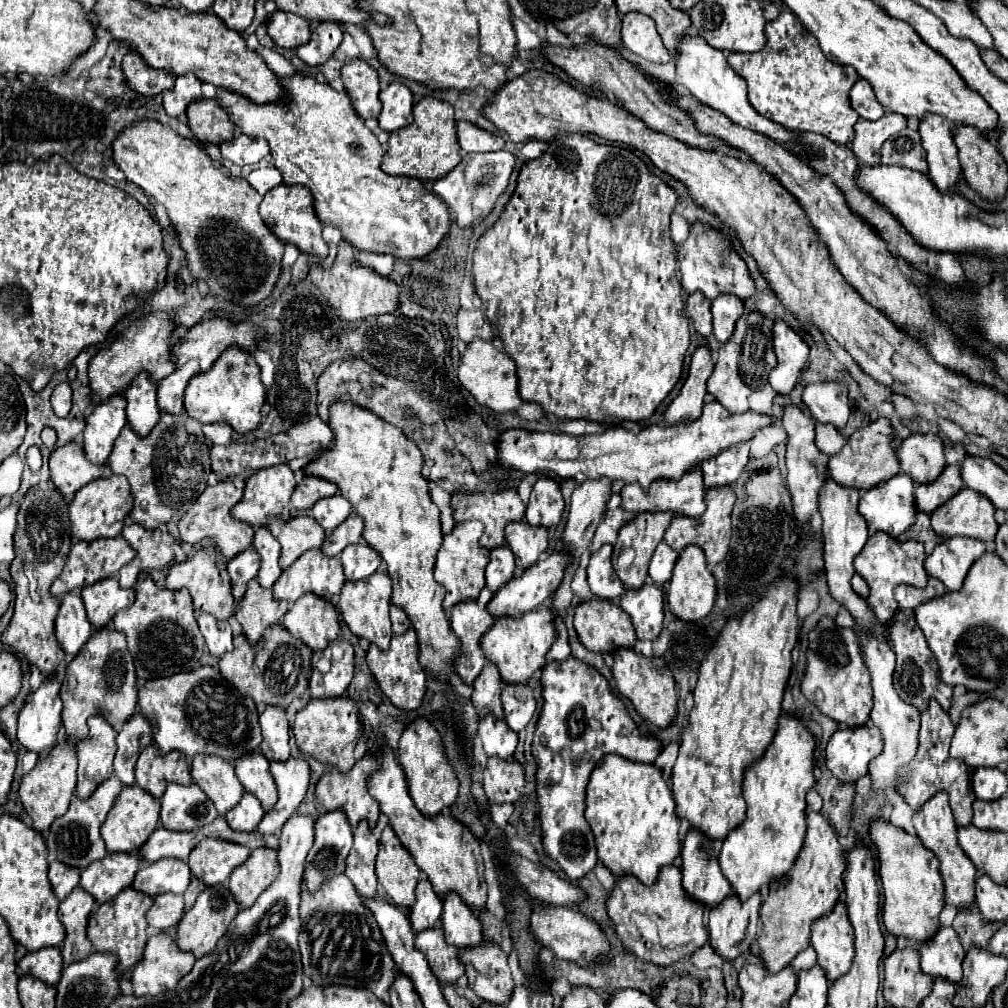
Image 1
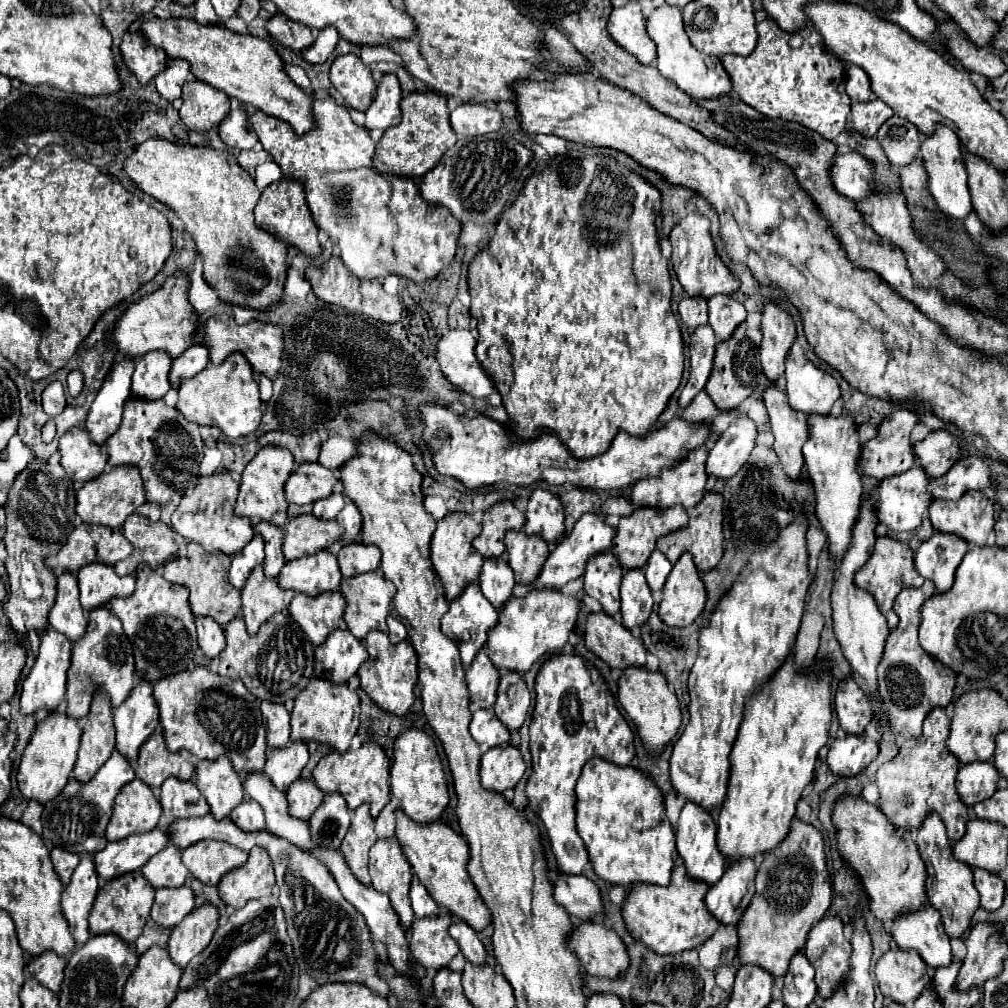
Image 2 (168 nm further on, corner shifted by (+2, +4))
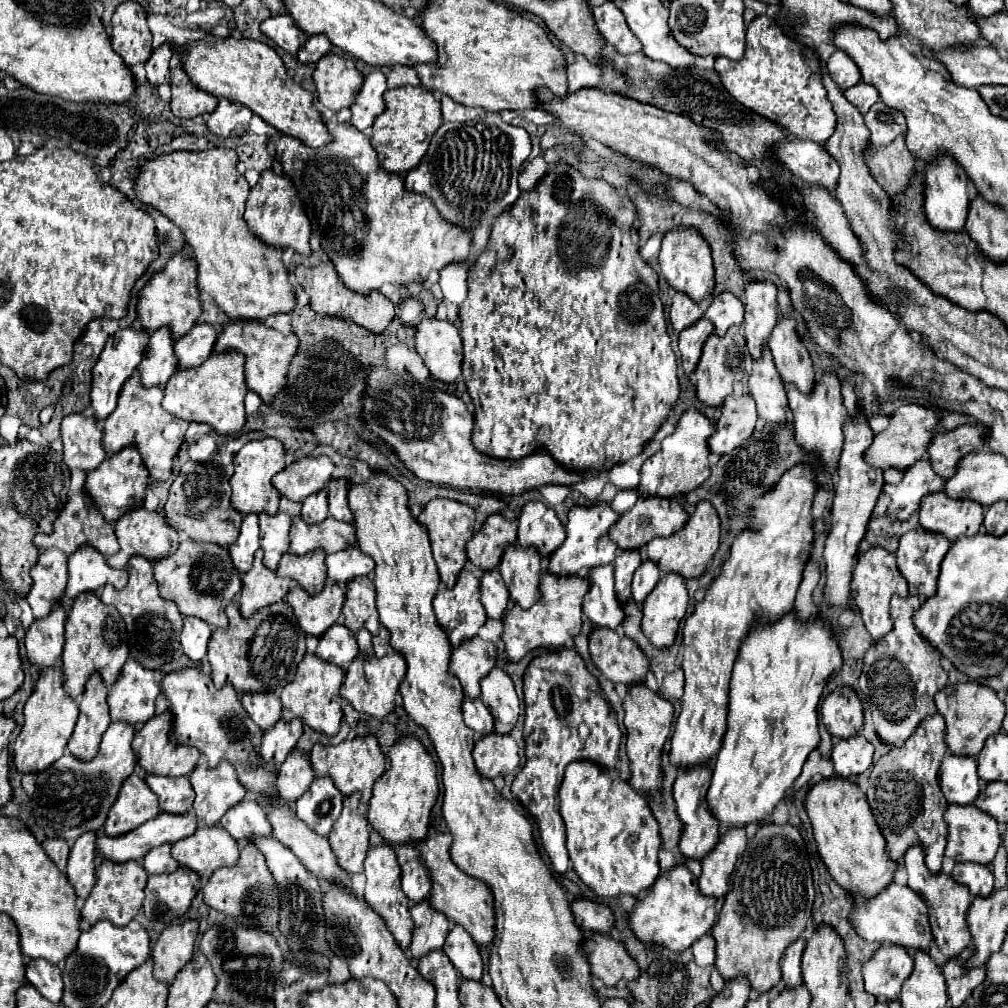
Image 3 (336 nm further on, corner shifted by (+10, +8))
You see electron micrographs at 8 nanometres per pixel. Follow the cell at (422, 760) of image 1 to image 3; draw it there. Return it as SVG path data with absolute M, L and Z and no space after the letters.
M406 736L400 738L392 748L390 748L390 764L392 768L388 768L380 780L376 780L374 784L374 794L370 798L370 806L368 806L368 822L370 826L382 836L384 842L388 844L418 844L426 838L428 832L428 822L430 822L430 810L436 804L438 798L438 778L436 778L436 764L430 758L430 754L426 752L426 748L422 746L420 740Z

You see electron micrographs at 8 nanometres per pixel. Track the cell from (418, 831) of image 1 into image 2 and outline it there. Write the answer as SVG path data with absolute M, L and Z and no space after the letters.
M396 808L396 838L402 846L402 852L406 860L410 862L412 870L420 878L420 882L426 886L430 896L438 902L438 906L448 908L454 916L468 922L476 932L484 930L492 922L492 914L482 902L466 866L468 866L468 842L464 842L464 836L454 832L448 824L436 820L428 826L416 826L412 818L404 814L404 810Z

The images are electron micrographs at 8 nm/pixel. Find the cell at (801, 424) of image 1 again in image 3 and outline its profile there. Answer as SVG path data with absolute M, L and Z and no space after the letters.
M764 346L764 356L754 360L754 364L752 364L748 388L750 388L752 398L756 400L758 414L766 422L784 424L788 420L786 388L784 388L784 382L772 362L772 354L766 346Z

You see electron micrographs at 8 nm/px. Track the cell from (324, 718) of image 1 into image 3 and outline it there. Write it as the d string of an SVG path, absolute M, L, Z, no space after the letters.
M306 654L296 670L296 678L282 690L282 718L304 720L312 730L336 736L342 722L342 698L338 694L344 682L344 670L328 662L320 662L316 654Z

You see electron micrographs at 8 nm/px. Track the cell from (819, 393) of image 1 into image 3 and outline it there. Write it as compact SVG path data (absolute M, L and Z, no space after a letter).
M778 314L776 326L772 330L772 340L768 348L774 356L774 364L784 380L784 384L794 384L802 394L810 394L816 374L812 368L810 354L796 332L796 320Z

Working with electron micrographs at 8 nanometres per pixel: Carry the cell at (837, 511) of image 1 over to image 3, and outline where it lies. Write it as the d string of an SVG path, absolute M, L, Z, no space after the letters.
M822 372L820 378L816 378L816 386L812 388L812 394L800 394L796 386L788 388L788 404L794 414L794 430L796 430L796 442L806 452L816 452L826 468L828 474L834 470L834 462L840 458L844 434L842 424L848 418L848 410L842 404L840 396L840 380L834 372Z

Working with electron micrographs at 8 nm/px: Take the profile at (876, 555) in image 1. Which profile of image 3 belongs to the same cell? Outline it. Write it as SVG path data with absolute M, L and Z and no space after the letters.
M874 546L868 552L860 554L856 568L854 568L854 574L852 574L850 590L852 590L852 598L858 606L858 610L862 614L862 620L864 620L868 634L874 640L880 640L884 634L888 634L892 630L892 620L890 620L890 610L888 610L890 598L894 594L908 596L908 584L904 582L904 576L900 574L900 570L896 566L894 554L882 550L880 546Z

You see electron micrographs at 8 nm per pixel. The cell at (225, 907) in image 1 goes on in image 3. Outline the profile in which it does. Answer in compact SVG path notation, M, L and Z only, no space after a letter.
M186 920L164 928L152 950L154 978L172 984L176 974L194 958L194 938L198 936L198 922Z

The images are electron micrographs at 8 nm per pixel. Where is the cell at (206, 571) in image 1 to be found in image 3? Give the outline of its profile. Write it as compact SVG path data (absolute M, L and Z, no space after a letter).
M182 544L176 554L160 558L154 562L154 578L160 586L160 596L164 600L174 602L182 616L196 616L196 618L200 618L200 620L208 622L210 626L216 626L216 628L228 626L228 618L224 614L224 608L242 590L240 572L234 568L228 550L224 546L216 546L216 544Z

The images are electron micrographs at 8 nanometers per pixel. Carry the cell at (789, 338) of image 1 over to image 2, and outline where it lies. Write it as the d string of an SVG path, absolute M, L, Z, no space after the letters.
M768 302L762 312L762 342L760 342L760 362L762 372L770 382L782 382L786 356L796 340L794 320L780 310L776 304Z

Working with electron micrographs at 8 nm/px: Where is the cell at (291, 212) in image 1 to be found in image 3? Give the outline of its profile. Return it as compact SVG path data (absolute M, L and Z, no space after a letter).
M264 170L260 174L258 184L250 190L244 220L250 228L250 232L260 238L264 244L276 246L276 248L292 248L298 254L310 256L310 220L304 212L304 204L296 194L296 188L286 174L274 174L272 170Z

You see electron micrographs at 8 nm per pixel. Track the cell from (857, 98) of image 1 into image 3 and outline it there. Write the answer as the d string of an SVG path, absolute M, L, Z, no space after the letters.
M836 50L836 52L828 58L826 66L830 66L830 76L832 76L832 80L834 80L842 90L846 90L846 88L850 88L850 86L856 86L856 84L860 82L860 78L862 78L856 62L852 62L852 58L848 58L848 54L846 54L844 50Z

